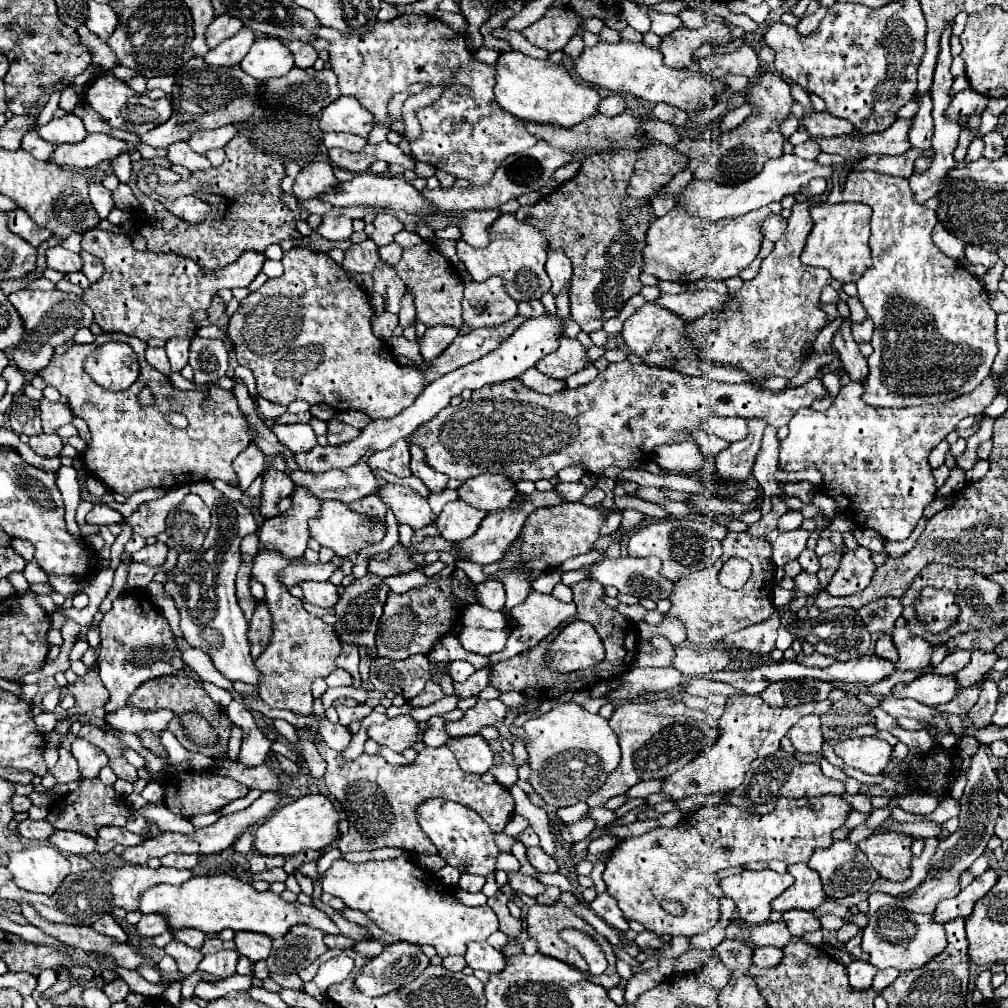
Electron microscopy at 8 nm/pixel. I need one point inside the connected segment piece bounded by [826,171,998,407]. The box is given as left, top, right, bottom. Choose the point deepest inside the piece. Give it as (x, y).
(934, 339)

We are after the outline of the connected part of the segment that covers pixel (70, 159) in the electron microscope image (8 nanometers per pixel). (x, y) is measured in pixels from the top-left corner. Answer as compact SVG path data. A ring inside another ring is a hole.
M92 133L86 137L86 141L78 145L58 145L48 161L56 163L58 167L86 169L130 149L132 145L126 141L114 139L110 135L102 135L102 133Z

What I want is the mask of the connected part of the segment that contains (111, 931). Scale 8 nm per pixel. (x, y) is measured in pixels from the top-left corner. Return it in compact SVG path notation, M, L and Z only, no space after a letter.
M104 915L104 917L100 917L100 919L92 925L92 929L96 929L96 931L102 933L102 935L114 937L114 939L118 939L118 941L126 941L126 933L124 933L124 929L114 921L112 915Z

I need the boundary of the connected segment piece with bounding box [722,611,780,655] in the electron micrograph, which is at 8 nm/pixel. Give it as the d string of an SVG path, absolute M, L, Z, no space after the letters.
M776 611L768 621L742 629L738 633L730 633L724 639L724 647L736 647L746 649L752 653L770 653L776 647L776 629L780 627L780 613Z

